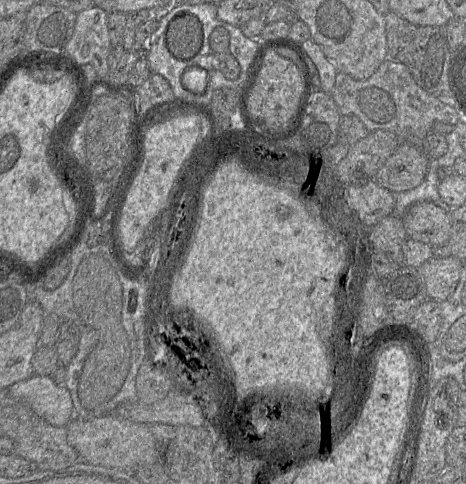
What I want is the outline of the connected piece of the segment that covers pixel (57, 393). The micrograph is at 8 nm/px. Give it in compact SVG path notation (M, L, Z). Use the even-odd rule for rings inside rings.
M33 375L14 383L7 389L9 395L25 401L42 419L56 427L66 427L74 417L74 407L69 390L55 383L50 376Z

